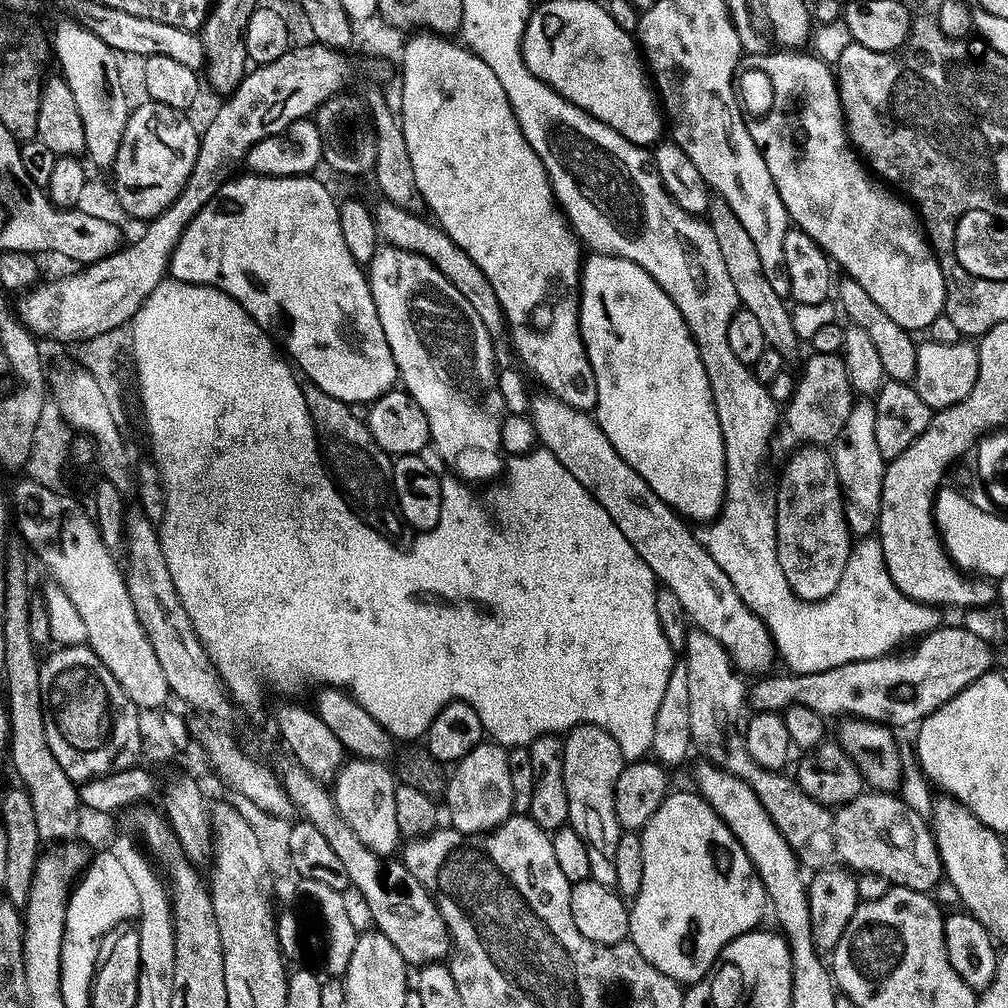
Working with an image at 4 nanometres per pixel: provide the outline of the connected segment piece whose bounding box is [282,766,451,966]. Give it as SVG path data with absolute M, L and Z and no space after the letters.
M291 767L285 770L284 776L282 772L282 783L291 807L295 811L297 808L303 819L322 830L326 842L330 842L334 854L338 855L342 866L345 866L349 883L356 886L366 899L375 929L397 947L405 963L410 966L443 961L449 955L451 937L429 892L409 872L403 861L374 854L363 845L358 834L354 834L354 830L346 826L332 800L331 791L323 783L315 780L303 768Z

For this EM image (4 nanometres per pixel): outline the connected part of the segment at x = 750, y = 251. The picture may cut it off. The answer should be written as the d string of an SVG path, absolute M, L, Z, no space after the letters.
M719 198L709 199L706 219L708 225L714 230L714 238L718 238L718 246L721 248L722 258L726 262L726 271L730 273L730 278L734 281L734 290L738 290L740 307L750 310L750 314L754 314L762 334L766 334L769 348L778 350L778 354L782 354L782 358L786 362L796 359L799 361L802 341L795 333L789 305L786 303L785 297L779 296L770 287L766 273L762 271L762 261L758 258L758 249L754 247L754 242L750 238L749 232L746 231L746 226L742 226L742 222L738 222L738 217L734 214L734 210L730 210L728 203Z

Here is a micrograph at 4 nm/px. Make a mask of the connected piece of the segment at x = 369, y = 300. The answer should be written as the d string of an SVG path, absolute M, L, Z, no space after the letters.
M312 174L307 176L243 175L225 180L223 186L214 194L214 198L210 198L210 202L206 202L206 206L202 206L198 210L198 214L188 223L182 238L176 244L176 249L172 252L171 279L190 282L191 284L205 284L230 294L230 298L237 300L246 310L246 314L250 314L250 318L254 318L258 327L267 330L279 341L283 351L290 357L291 363L301 373L304 371L311 383L318 385L326 394L343 400L345 404L357 406L356 404L365 403L364 405L367 405L379 396L385 396L387 392L393 391L398 384L394 354L390 354L386 334L380 325L378 310L374 306L374 298L368 285L365 269L358 262L354 262L354 258L350 258L350 250L346 250L346 242L342 238L337 197L332 197L328 193L327 186L322 181L315 180L317 177Z

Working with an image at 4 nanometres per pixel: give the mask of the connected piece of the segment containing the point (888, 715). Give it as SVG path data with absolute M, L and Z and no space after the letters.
M941 626L924 633L913 643L916 645L909 652L897 651L869 660L846 662L830 670L788 676L765 675L751 685L749 707L755 711L783 713L784 709L801 704L814 710L821 718L856 717L896 730L907 724L915 725L942 707L947 700L966 690L970 682L993 671L993 645L986 643L979 631L948 627Z

